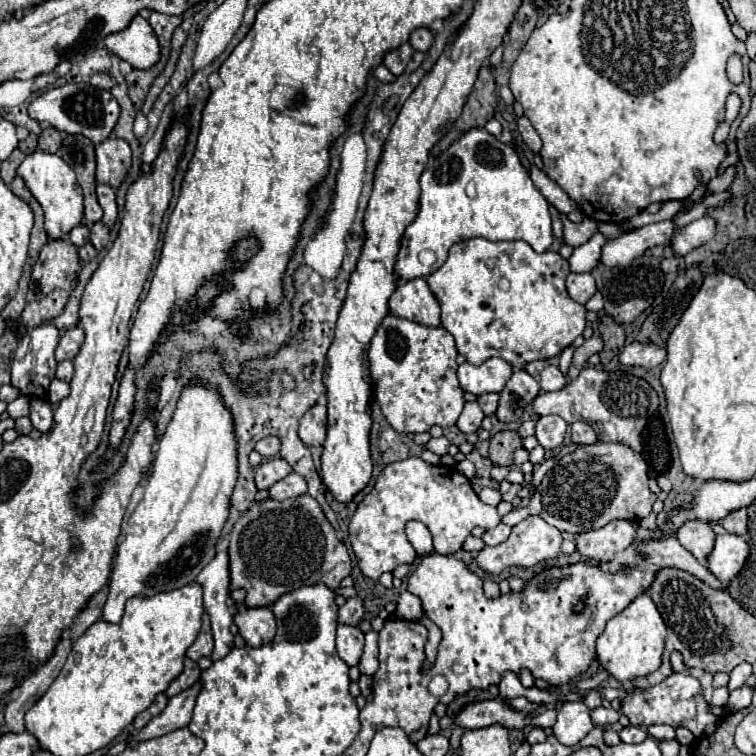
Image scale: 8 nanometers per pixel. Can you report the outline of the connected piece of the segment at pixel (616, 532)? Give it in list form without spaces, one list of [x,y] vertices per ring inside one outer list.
[[[612,520],[604,528],[582,532],[576,538],[576,550],[588,560],[610,562],[616,552],[626,550],[634,542],[636,522]]]

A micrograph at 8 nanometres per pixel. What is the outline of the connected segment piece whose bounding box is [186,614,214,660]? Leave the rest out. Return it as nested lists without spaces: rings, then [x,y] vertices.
[[[208,614],[202,616],[202,630],[198,634],[198,638],[194,640],[194,644],[188,648],[186,656],[192,660],[200,660],[202,656],[210,656],[214,648],[214,640],[212,640],[212,630],[210,630],[210,620]]]

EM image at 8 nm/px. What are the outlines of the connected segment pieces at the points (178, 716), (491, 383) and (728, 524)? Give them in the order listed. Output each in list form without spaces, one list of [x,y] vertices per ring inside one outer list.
[[[196,682],[188,690],[184,690],[182,694],[170,698],[168,706],[164,708],[164,712],[158,718],[152,718],[146,724],[146,728],[142,728],[140,732],[130,736],[130,746],[142,742],[142,740],[158,738],[162,734],[168,734],[172,730],[178,730],[178,728],[186,726],[192,718],[192,710],[194,710],[194,704],[196,704],[196,698],[198,698],[200,690],[202,690],[202,682]]]
[[[490,358],[480,366],[474,364],[460,364],[458,366],[458,380],[462,390],[472,394],[486,394],[486,392],[500,392],[502,386],[508,382],[512,374],[512,366],[502,358]]]
[[[740,508],[740,510],[734,510],[728,516],[716,520],[716,524],[724,526],[726,532],[740,536],[740,534],[746,534],[746,520],[748,520],[748,512],[746,512],[746,508]]]

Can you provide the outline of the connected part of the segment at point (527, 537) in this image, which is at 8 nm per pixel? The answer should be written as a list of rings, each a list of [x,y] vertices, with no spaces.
[[[528,516],[526,520],[522,520],[520,524],[516,524],[512,528],[512,534],[506,542],[490,548],[490,546],[484,546],[482,552],[478,554],[476,562],[480,568],[484,568],[488,574],[500,574],[504,568],[508,566],[520,566],[520,568],[530,568],[530,566],[536,566],[538,562],[542,560],[550,560],[550,558],[556,558],[560,554],[560,542],[562,542],[562,536],[560,536],[560,530],[550,526],[546,520],[542,520],[540,516]]]

